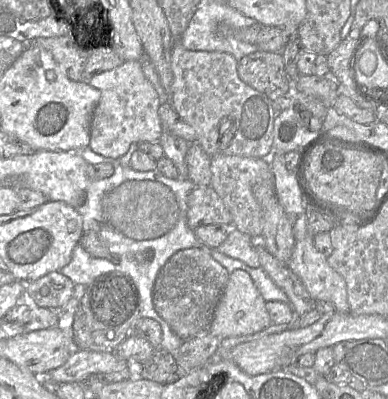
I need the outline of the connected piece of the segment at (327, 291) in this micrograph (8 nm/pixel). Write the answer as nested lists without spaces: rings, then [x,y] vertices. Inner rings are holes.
[[[311,232],[303,239],[295,240],[292,256],[288,261],[288,267],[299,277],[313,300],[324,300],[332,303],[336,311],[349,312],[347,286],[344,278],[336,272],[327,262],[327,257],[319,252],[313,243]]]

